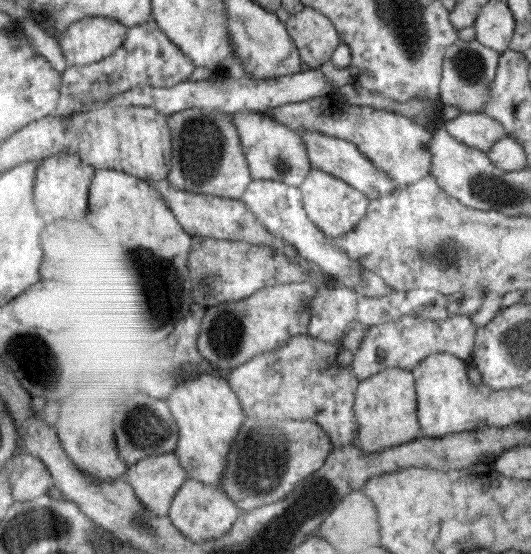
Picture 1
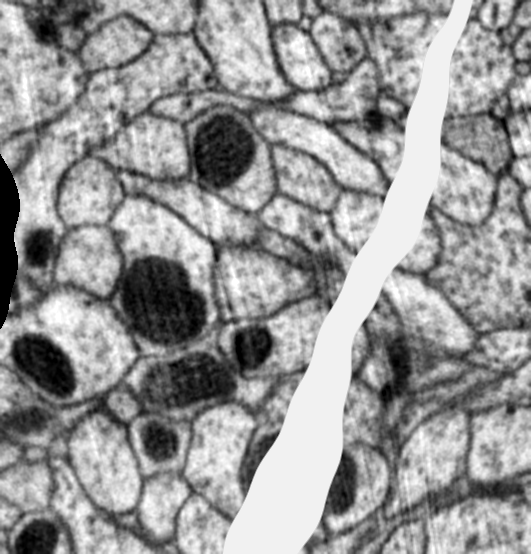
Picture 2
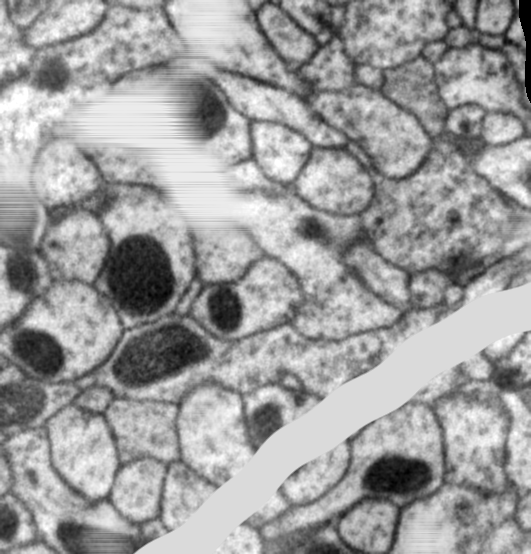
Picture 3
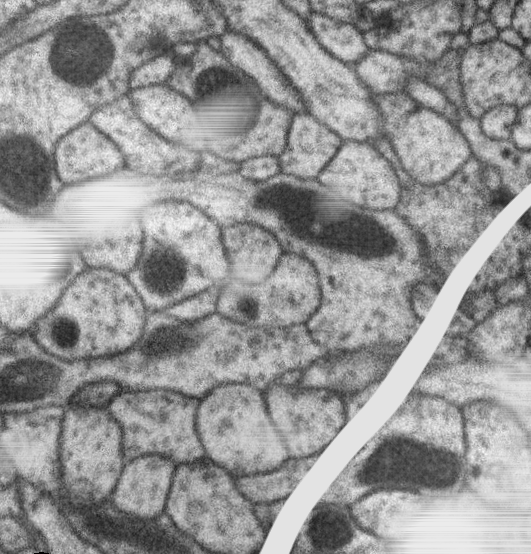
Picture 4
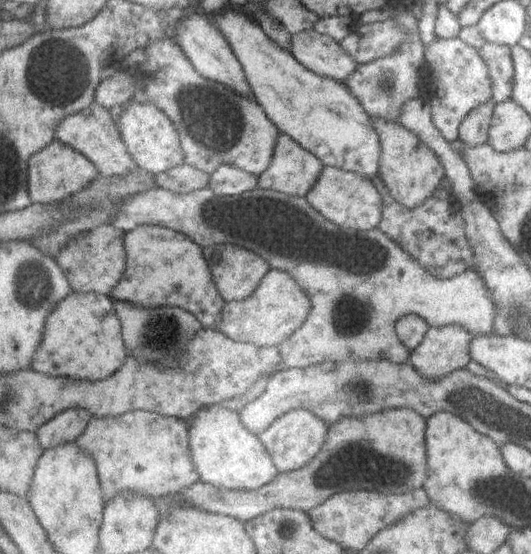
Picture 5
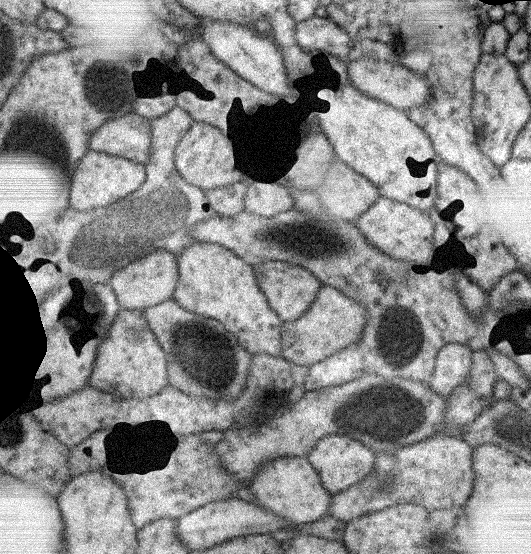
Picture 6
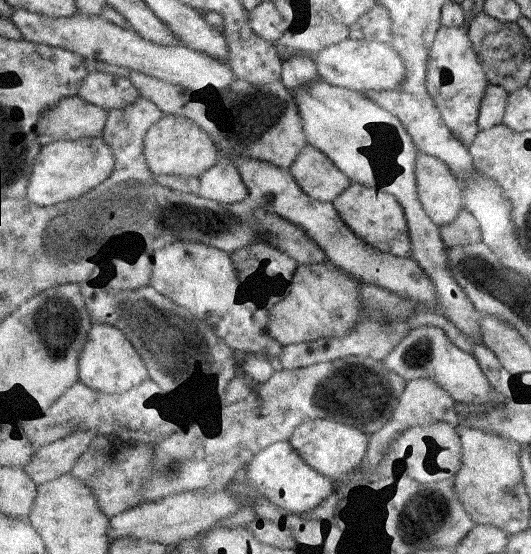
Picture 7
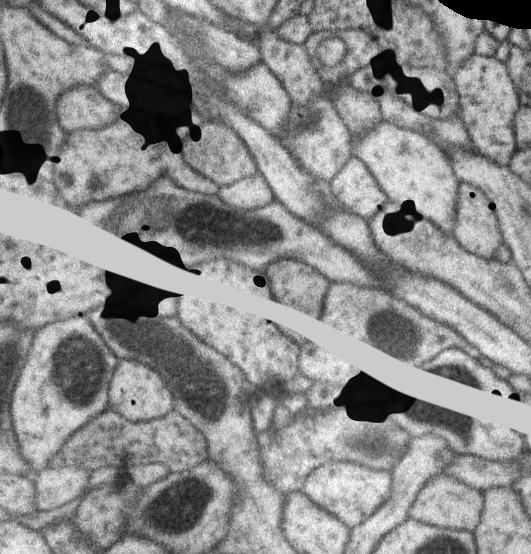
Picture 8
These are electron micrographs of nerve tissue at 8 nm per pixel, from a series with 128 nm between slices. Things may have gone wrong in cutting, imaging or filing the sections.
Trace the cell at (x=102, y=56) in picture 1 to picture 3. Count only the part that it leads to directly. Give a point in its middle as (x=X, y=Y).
(x=78, y=11)

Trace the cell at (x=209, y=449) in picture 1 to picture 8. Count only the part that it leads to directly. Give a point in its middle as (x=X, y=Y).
(x=315, y=534)

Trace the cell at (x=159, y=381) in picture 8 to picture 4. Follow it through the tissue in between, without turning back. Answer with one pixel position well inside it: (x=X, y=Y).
(x=99, y=316)

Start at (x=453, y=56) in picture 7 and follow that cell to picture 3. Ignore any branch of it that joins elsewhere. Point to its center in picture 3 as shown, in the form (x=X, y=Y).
(x=480, y=76)

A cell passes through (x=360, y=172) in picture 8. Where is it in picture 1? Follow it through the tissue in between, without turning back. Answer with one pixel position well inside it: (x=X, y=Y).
(x=274, y=152)

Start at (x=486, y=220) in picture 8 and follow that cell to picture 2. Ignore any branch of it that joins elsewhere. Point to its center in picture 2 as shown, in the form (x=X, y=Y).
(x=461, y=189)

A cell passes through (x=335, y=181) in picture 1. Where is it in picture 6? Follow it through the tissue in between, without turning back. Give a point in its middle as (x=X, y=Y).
(x=404, y=232)

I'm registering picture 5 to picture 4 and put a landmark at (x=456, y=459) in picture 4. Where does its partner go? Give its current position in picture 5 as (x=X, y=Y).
(x=414, y=458)

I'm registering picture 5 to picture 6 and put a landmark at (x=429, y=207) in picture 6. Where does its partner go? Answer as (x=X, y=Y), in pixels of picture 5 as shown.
(x=384, y=185)

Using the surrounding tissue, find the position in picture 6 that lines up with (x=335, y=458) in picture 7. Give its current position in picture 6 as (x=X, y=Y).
(x=356, y=477)

